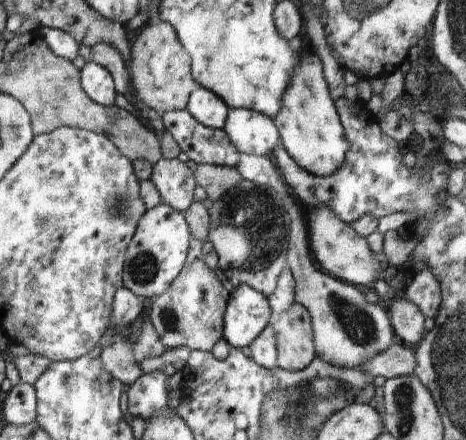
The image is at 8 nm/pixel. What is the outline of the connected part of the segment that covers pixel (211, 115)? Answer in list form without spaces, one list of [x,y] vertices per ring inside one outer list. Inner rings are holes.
[[[201,86],[189,95],[185,109],[197,122],[212,129],[222,129],[230,111],[222,98]]]

